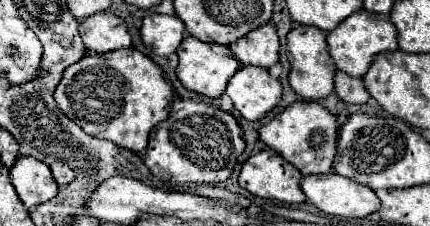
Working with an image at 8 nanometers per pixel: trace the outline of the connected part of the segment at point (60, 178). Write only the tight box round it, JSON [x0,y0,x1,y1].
[51,162,73,186]

